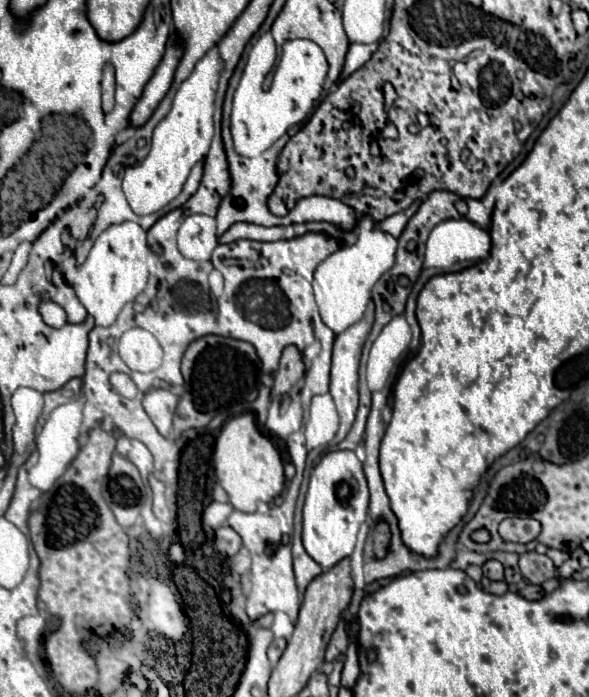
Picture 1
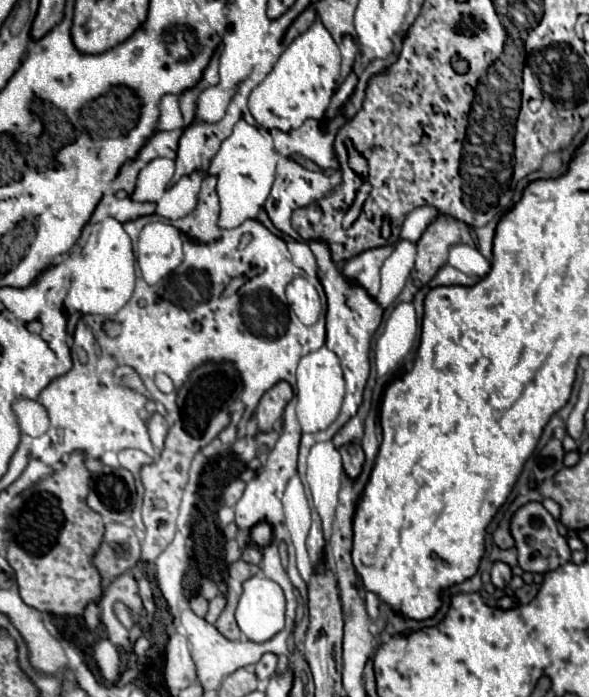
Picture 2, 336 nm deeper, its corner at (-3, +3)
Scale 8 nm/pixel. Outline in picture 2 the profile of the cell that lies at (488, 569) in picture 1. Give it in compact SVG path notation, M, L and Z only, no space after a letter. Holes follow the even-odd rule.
M495 561L493 563L493 569L491 569L491 581L497 589L503 589L509 585L511 581L511 569L507 563L501 563L501 561Z

